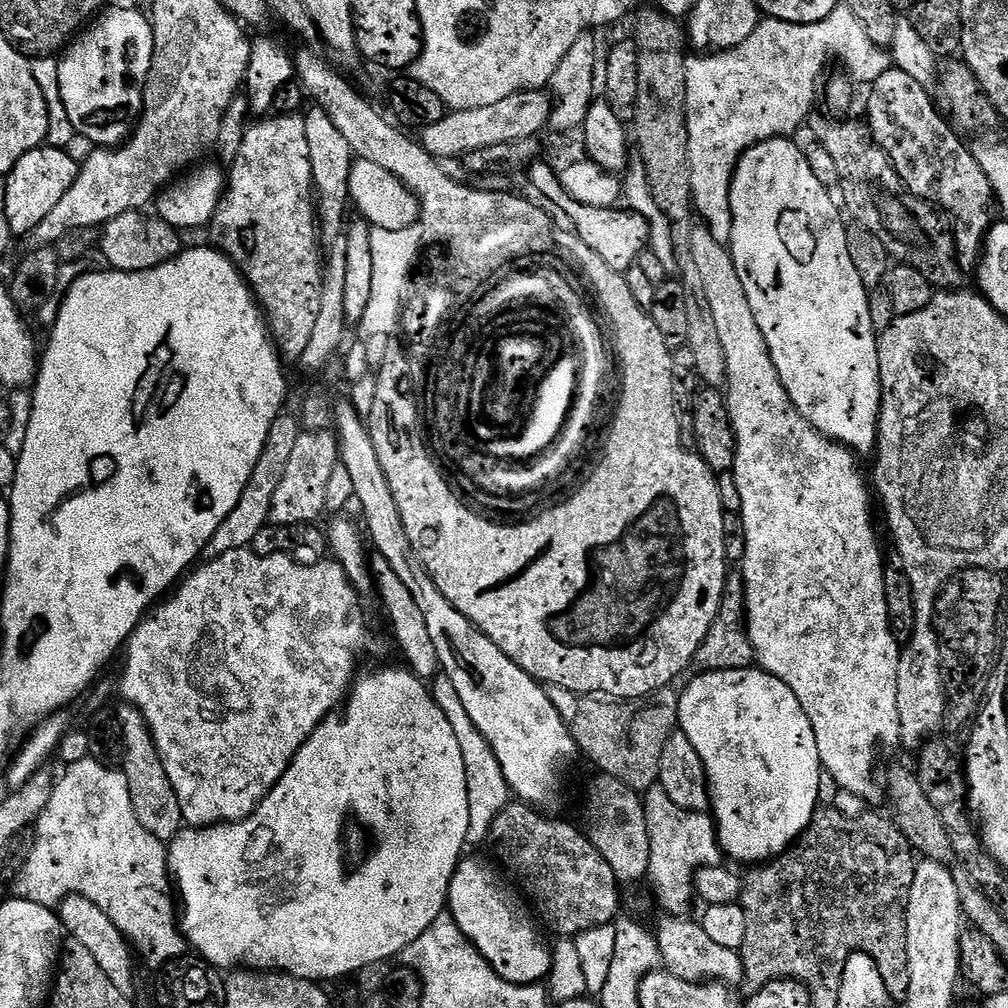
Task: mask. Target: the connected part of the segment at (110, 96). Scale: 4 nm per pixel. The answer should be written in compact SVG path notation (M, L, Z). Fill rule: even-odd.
M116 8L113 12L107 12L108 11L105 11L91 26L85 27L83 31L67 45L66 51L59 57L58 86L62 86L62 102L66 102L66 114L74 126L77 137L79 137L81 141L83 139L89 140L92 146L96 148L119 148L120 145L132 135L136 122L140 118L140 113L144 110L144 87L148 81L148 75L152 69L152 59L154 58L154 34L152 33L151 19L149 19L145 13L143 16L136 8Z

